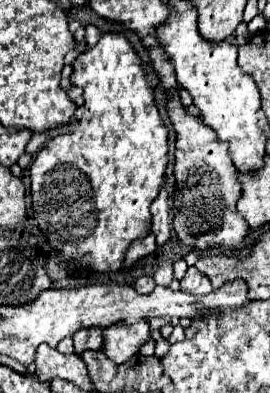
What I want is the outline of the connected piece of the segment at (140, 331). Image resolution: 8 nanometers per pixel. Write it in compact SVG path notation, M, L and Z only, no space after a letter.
M135 322L135 326L109 326L103 330L103 352L115 364L127 362L139 354L139 348L149 340L149 322Z

